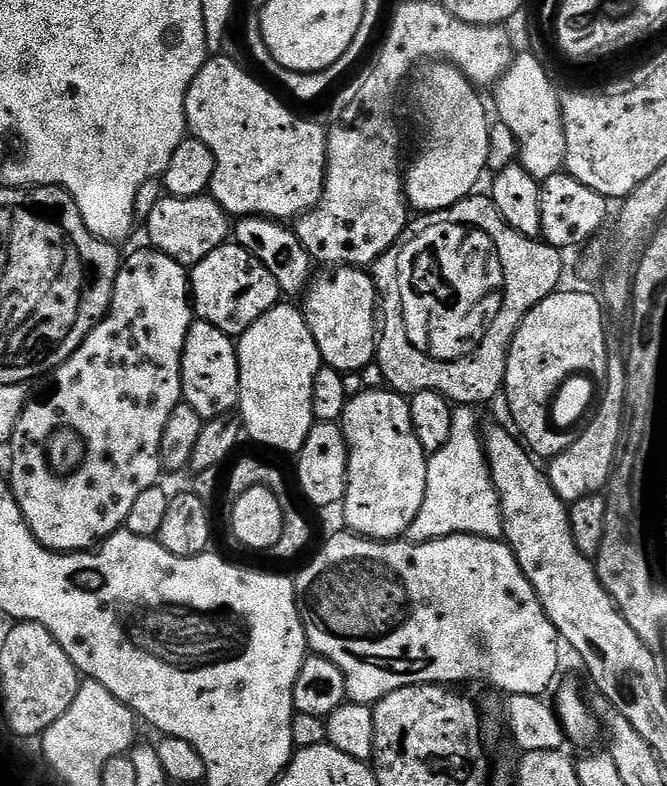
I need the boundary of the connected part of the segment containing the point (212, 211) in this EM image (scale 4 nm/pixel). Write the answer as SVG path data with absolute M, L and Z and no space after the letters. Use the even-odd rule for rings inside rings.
M165 195L163 199L148 212L148 240L155 251L174 258L174 262L191 266L202 262L206 254L218 250L229 239L230 217L211 195L190 198Z

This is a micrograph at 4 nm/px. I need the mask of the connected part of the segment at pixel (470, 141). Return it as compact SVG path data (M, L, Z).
M432 62L427 65L428 68L424 72L424 77L420 80L420 100L424 103L424 116L428 119L428 141L424 144L424 149L420 152L420 157L413 162L412 165L407 165L406 175L404 177L404 195L408 197L408 203L413 209L416 208L417 213L428 214L424 212L436 212L432 214L443 213L445 208L454 207L460 200L468 200L472 196L471 192L475 190L476 183L479 182L483 176L486 176L488 172L488 159L490 158L490 119L488 120L488 112L484 109L484 100L479 96L477 85L473 84L471 80L468 80L463 76L458 69L452 64L447 62Z

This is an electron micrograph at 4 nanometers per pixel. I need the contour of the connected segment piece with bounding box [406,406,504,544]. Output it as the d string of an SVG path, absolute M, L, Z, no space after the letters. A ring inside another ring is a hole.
M457 407L448 425L448 437L442 450L428 456L426 494L418 518L410 522L406 536L413 544L425 544L447 536L481 536L498 540L504 535L500 518L500 499L492 486L488 466L484 459L481 433L469 409Z

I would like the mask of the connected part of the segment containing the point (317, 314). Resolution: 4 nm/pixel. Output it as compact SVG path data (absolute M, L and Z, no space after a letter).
M332 266L321 274L313 275L306 291L303 293L302 311L306 326L310 326L310 334L314 334L314 342L320 351L320 359L327 367L339 372L363 373L364 367L376 358L376 342L378 339L378 293L375 279L368 276L360 266Z

